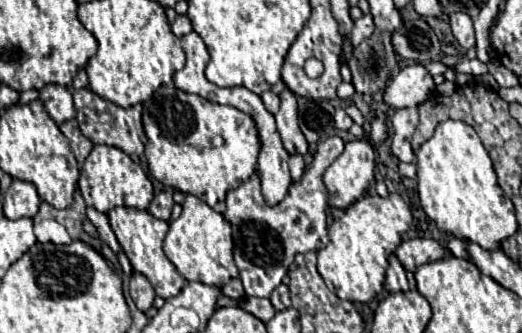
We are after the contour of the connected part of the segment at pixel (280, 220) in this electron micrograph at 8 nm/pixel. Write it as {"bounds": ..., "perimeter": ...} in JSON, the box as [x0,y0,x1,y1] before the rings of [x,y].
{"bounds":[226,136,344,298],"perimeter":[[[330,136],[324,142],[318,142],[312,162],[304,168],[304,174],[298,182],[292,182],[288,194],[276,206],[268,206],[260,192],[260,178],[254,172],[246,182],[226,194],[226,220],[232,224],[234,238],[234,262],[240,270],[240,280],[244,284],[246,296],[268,298],[272,290],[282,282],[288,266],[294,262],[298,252],[318,252],[328,242],[326,232],[326,186],[322,174],[326,168],[342,154],[344,142],[338,136]]]}

